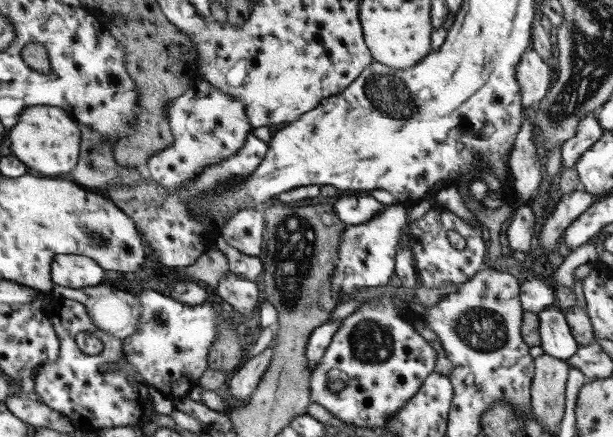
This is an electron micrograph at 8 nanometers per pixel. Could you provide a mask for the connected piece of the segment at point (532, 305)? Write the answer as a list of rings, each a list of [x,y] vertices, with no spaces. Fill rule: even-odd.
[[[548,279],[525,280],[520,283],[520,301],[524,312],[541,312],[553,306],[555,286]]]

